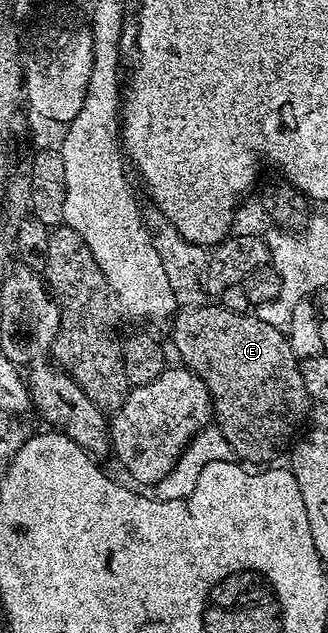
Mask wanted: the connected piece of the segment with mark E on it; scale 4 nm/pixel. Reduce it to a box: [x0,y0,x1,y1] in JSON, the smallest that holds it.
[170,305,310,465]

